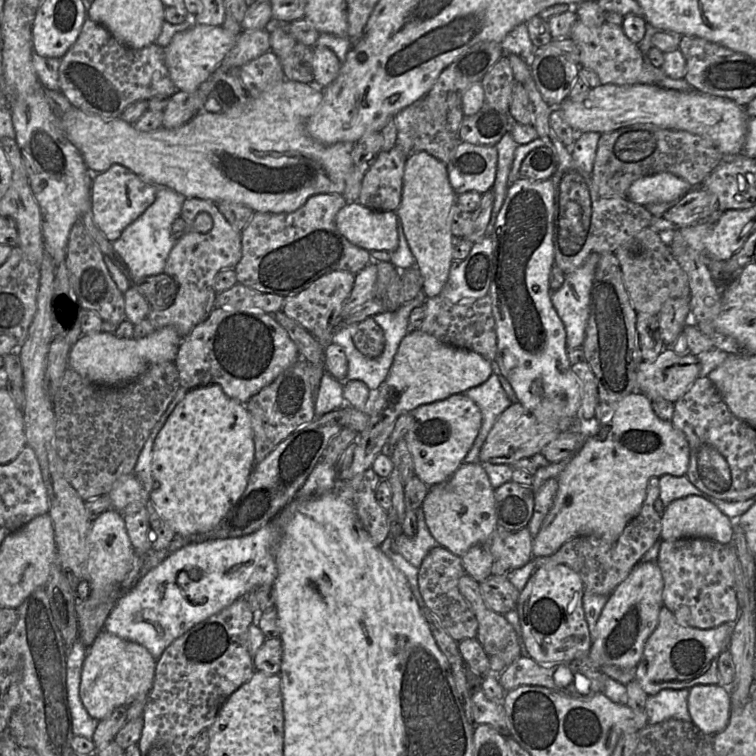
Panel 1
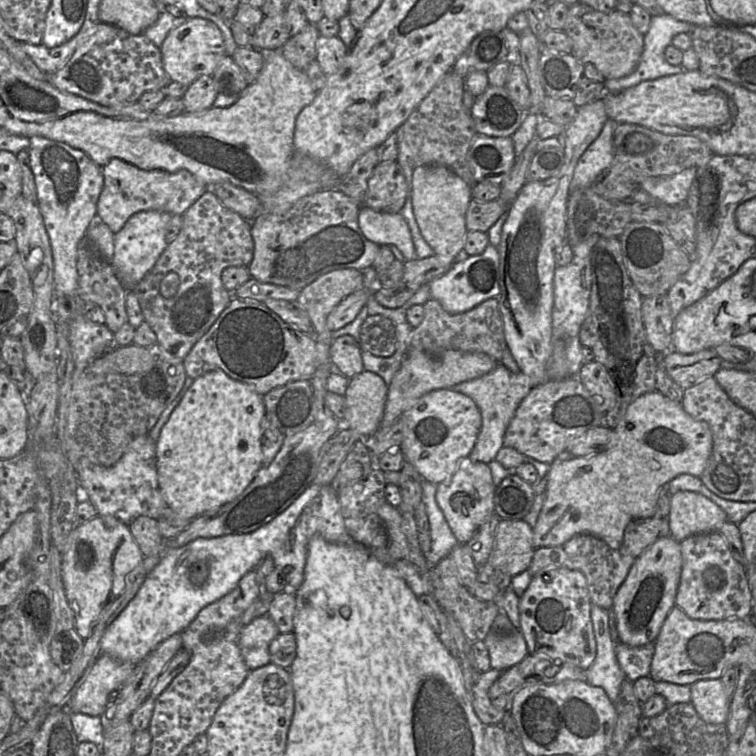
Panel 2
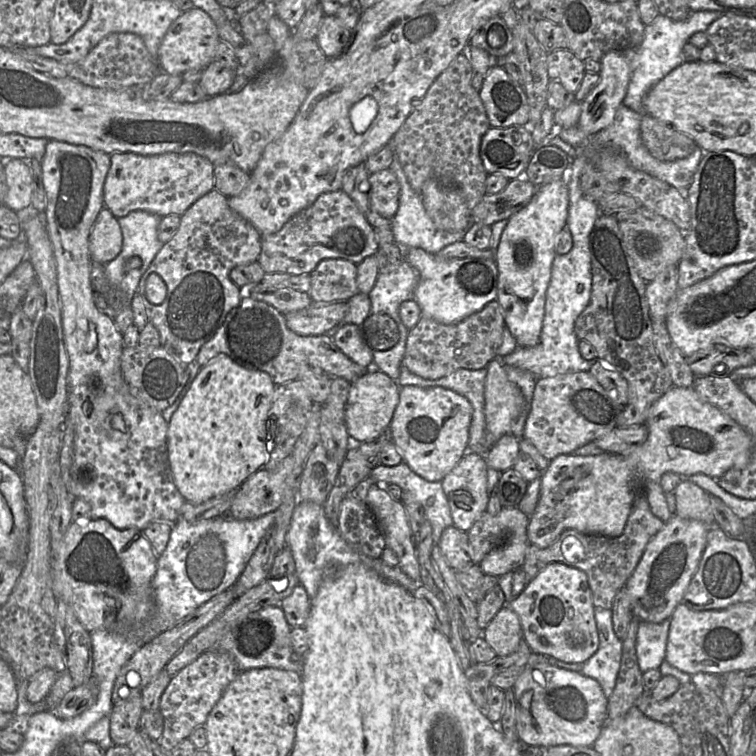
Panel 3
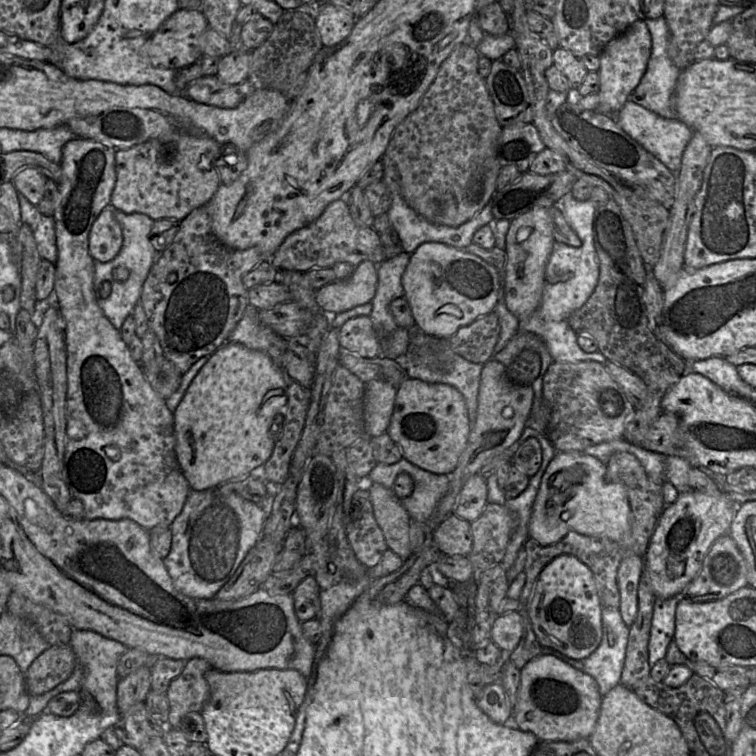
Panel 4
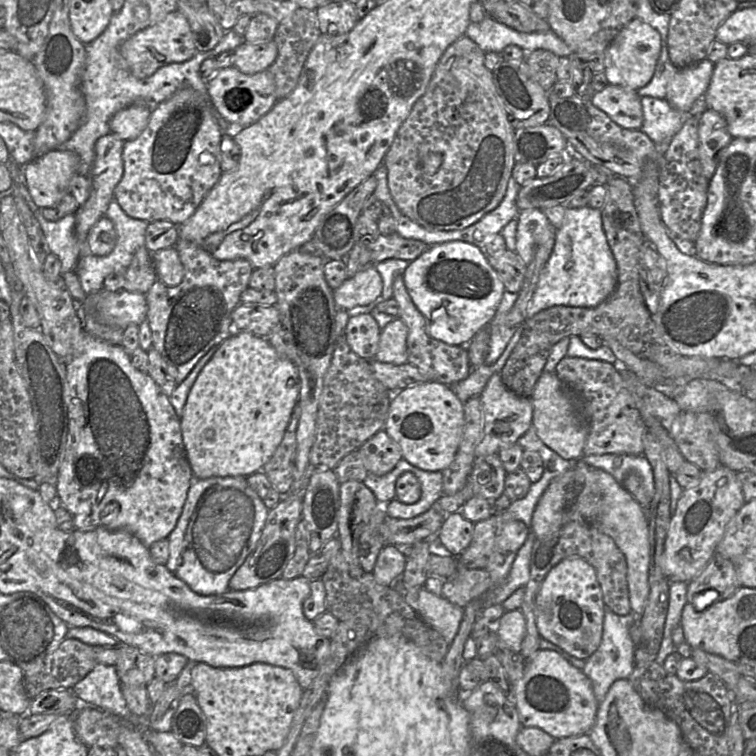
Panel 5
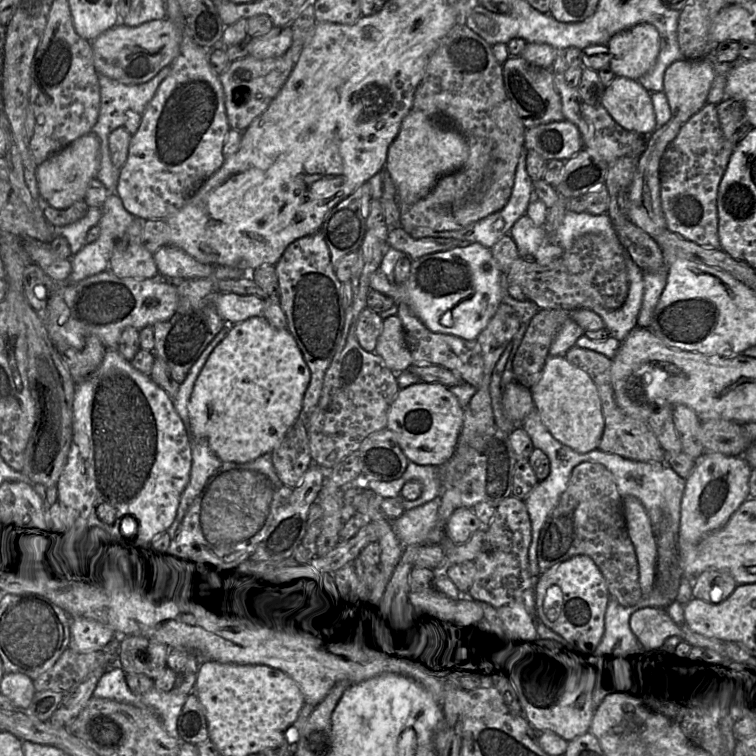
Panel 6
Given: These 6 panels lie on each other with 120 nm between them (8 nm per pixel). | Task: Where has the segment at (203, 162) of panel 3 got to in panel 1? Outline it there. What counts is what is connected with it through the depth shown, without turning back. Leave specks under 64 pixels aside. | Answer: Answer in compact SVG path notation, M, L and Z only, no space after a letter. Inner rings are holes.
M120 164L93 175L90 209L93 220L108 241L116 241L123 230L135 221L155 200L158 187L142 181Z

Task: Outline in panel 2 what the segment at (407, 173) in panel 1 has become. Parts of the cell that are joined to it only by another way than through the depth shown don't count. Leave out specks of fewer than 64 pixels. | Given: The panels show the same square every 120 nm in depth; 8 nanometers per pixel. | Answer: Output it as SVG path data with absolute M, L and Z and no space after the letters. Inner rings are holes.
M424 165L413 169L410 195L415 220L434 255L445 257L451 264L463 253L468 232L466 213L472 200L471 188L461 177L444 166Z

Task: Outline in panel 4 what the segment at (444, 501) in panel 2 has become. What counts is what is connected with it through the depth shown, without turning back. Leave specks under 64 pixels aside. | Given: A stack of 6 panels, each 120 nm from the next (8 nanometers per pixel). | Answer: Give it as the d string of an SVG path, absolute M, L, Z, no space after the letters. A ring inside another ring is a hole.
M481 473L471 476L462 487L453 513L470 523L482 514L488 503L487 481Z

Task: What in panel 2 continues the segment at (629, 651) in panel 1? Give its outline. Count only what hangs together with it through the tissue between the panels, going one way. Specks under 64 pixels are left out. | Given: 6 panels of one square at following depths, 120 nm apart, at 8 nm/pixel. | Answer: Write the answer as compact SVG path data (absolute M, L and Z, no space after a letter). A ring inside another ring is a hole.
M669 535L658 537L637 558L617 591L611 609L616 619L620 643L638 647L655 641L668 613L675 606L681 570L680 542Z

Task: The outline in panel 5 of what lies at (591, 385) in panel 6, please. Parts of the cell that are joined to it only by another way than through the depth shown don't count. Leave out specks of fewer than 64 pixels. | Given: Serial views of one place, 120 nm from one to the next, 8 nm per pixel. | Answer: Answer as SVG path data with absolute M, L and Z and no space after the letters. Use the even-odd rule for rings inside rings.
M543 372L533 390L533 421L540 439L559 456L566 460L583 457L588 436L588 424L576 397L567 389L555 372Z

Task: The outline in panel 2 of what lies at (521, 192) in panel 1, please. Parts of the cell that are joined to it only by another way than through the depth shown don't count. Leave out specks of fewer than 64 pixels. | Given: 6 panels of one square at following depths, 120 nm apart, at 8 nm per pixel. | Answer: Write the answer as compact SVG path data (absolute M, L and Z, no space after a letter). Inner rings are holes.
M604 96L579 107L573 122L565 130L565 160L560 171L544 181L527 181L508 207L508 217L497 247L497 299L507 347L520 372L532 378L547 379L546 367L553 353L554 275L557 267L556 256L566 243L570 183L580 157L599 136L608 119Z

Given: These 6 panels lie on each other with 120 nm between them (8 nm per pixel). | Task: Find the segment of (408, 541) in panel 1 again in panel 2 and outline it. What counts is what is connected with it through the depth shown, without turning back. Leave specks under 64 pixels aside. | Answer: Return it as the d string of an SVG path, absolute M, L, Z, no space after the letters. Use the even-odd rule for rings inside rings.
M425 479L421 480L422 502L425 504L430 524L431 551L425 555L429 568L447 557L459 544L452 533L443 511L436 501L437 485Z

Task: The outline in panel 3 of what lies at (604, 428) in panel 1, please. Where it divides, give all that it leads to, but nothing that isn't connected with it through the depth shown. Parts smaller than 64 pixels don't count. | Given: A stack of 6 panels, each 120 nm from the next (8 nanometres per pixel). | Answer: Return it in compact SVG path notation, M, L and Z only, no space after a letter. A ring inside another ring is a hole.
M672 387L667 391L651 406L645 425L647 440L629 455L563 454L549 462L542 474L537 507L529 519L530 544L547 548L566 530L608 538L621 536L637 489L643 491L653 515L665 523L673 514L660 487L663 474L671 472L681 477L703 474L718 479L730 469L743 468L751 457L751 436L717 407L700 400L692 387Z

